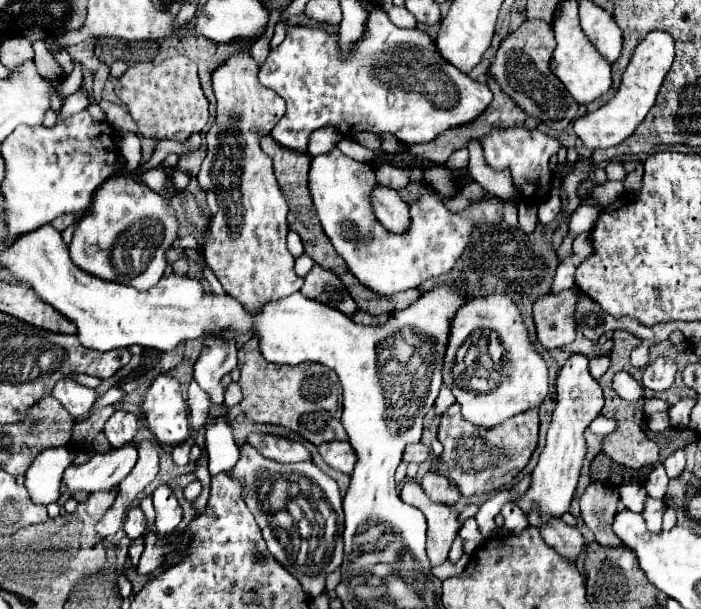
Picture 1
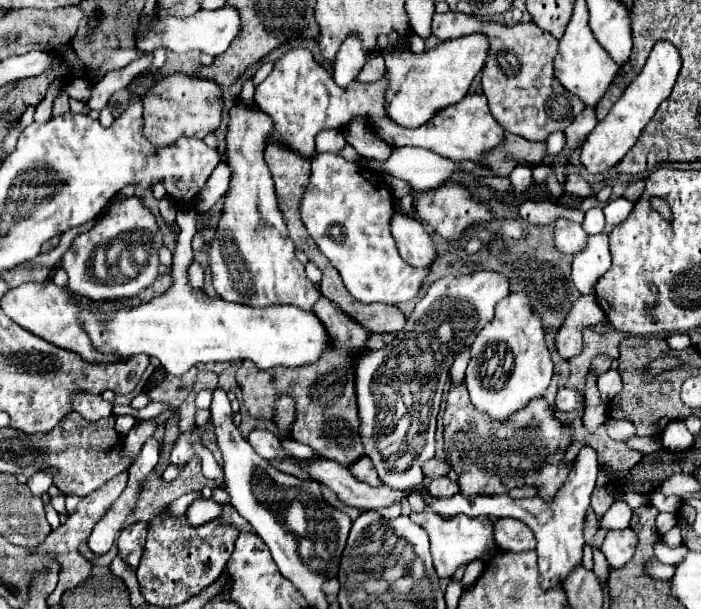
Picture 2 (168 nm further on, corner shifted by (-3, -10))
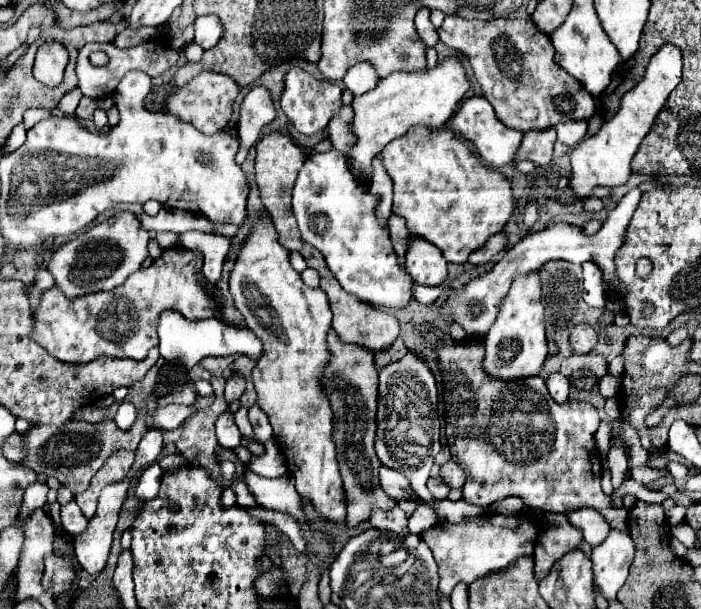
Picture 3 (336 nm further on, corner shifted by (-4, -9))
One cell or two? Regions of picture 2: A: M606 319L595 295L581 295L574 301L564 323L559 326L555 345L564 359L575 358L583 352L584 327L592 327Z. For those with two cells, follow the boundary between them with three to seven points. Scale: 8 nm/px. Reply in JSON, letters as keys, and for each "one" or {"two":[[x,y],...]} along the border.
{"A":"one"}

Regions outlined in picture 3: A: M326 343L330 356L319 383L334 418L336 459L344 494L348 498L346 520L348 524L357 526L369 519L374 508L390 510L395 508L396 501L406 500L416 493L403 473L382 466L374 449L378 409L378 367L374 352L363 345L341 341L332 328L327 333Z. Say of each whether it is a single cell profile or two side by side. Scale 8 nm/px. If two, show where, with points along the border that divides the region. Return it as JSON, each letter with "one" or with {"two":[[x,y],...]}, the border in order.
{"A":{"two":[[382,466],[378,469],[379,484],[387,495],[396,500]]}}

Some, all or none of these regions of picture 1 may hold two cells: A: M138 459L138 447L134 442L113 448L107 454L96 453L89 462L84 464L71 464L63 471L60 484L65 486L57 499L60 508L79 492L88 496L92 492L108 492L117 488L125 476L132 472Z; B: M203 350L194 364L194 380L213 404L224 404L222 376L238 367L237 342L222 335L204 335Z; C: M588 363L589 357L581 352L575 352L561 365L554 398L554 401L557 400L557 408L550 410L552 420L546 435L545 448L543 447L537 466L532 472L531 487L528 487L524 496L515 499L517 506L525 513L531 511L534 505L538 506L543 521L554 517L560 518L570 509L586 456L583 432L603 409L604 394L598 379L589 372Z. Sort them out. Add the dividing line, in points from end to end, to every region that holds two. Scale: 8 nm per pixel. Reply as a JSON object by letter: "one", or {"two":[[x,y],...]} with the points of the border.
{"A":"one","B":"one","C":"one"}

